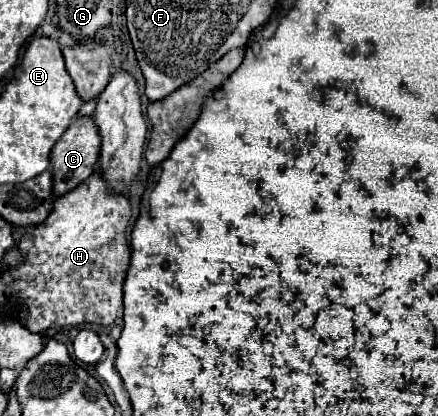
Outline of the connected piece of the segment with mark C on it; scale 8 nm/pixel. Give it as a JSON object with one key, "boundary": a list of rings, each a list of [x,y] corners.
{"boundary":[[[76,117],[70,123],[70,127],[66,129],[66,133],[52,147],[52,159],[50,159],[52,181],[54,181],[52,195],[60,197],[60,195],[76,189],[84,179],[88,179],[94,173],[98,155],[100,155],[100,135],[94,125],[94,119],[92,117]]]}

